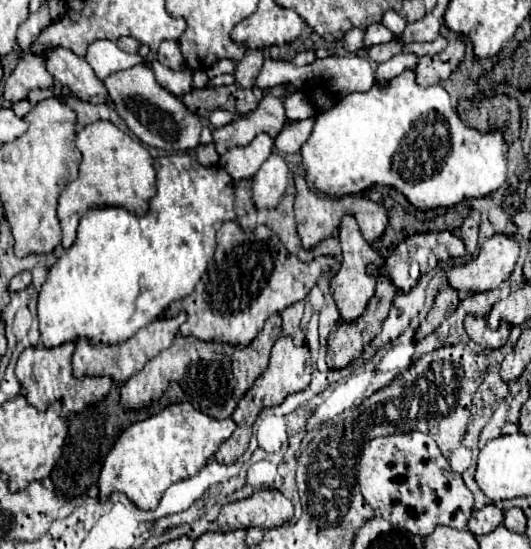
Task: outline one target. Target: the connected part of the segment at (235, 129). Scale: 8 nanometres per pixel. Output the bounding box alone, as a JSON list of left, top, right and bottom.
[212,94,286,154]

